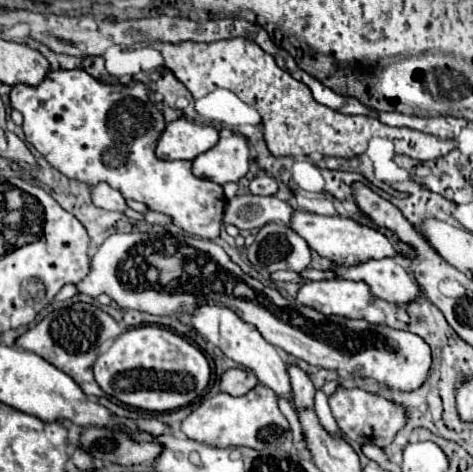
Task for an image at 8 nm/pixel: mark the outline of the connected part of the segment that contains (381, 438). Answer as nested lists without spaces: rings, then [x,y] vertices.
[[[338,388],[330,398],[330,408],[332,408],[332,416],[336,418],[340,430],[346,434],[348,440],[360,442],[360,444],[374,444],[374,446],[388,446],[392,442],[392,438],[396,436],[396,432],[406,424],[406,412],[402,406],[396,406],[394,402],[364,392],[360,388],[354,390],[342,390]]]

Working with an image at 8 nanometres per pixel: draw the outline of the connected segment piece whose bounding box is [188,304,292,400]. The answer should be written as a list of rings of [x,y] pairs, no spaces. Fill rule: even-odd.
[[[210,304],[198,306],[188,316],[188,320],[196,328],[198,334],[202,334],[210,344],[218,346],[228,358],[242,364],[244,368],[250,368],[264,386],[272,388],[278,396],[284,396],[286,400],[292,400],[290,378],[288,378],[286,360],[282,358],[282,352],[276,346],[272,346],[270,342],[266,342],[262,338],[262,334],[258,334],[258,330],[254,326],[250,326],[248,322],[242,322],[242,318],[238,318],[230,308],[226,308],[226,306],[210,306]]]

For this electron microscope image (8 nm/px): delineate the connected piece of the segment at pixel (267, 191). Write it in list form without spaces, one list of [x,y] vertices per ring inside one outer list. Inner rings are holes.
[[[268,174],[258,176],[250,182],[250,192],[260,194],[260,196],[272,196],[278,192],[278,182],[276,182],[276,178],[272,178]]]

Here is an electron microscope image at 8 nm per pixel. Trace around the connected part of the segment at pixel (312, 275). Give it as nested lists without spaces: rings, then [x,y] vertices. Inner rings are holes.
[[[308,268],[306,272],[302,272],[302,276],[304,276],[304,280],[324,280],[324,278],[338,280],[338,276],[336,276],[336,272],[332,268],[328,268],[328,270],[312,270],[312,268]]]

